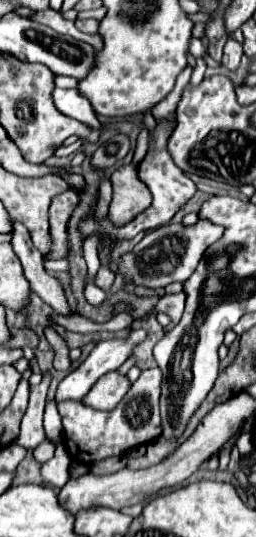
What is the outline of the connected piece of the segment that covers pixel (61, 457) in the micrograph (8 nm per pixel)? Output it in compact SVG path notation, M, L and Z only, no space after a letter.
M65 448L55 450L55 456L49 462L41 464L43 482L57 486L57 488L63 488L63 484L69 480L69 472L67 472L69 462L71 462L71 456L67 454Z

